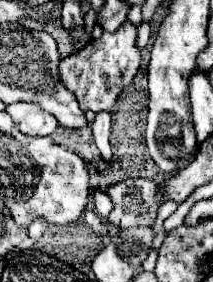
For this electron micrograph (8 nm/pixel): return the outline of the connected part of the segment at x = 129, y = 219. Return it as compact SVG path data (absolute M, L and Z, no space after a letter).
M151 179L123 181L109 189L109 197L115 203L115 209L109 215L109 225L119 229L125 227L151 227L159 209L157 183Z

